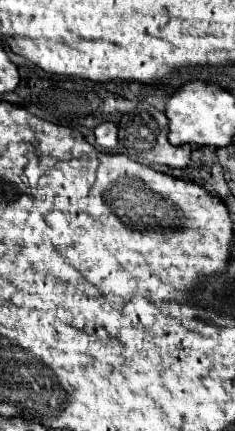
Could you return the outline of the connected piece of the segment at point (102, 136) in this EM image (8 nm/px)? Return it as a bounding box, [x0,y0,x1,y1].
[94,123,118,149]

